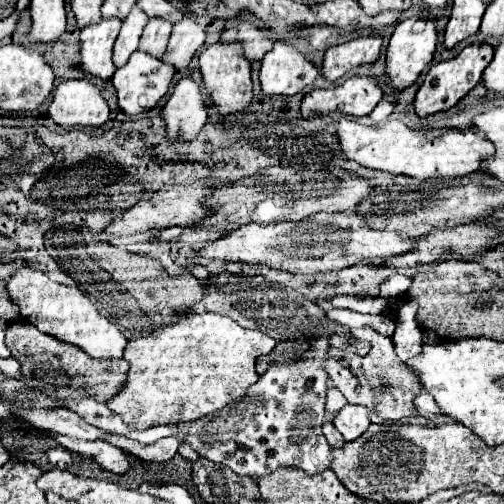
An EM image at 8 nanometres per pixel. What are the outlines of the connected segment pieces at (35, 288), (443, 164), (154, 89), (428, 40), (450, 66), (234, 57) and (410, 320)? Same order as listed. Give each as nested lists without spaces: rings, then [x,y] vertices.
[[[19,268],[7,280],[7,292],[13,304],[19,306],[19,314],[23,320],[39,328],[41,332],[81,348],[91,358],[123,358],[123,350],[127,346],[125,334],[117,328],[117,324],[97,312],[97,308],[89,302],[89,298],[77,286],[65,286],[49,280],[49,276],[35,268]]]
[[[345,116],[333,126],[337,130],[341,150],[347,158],[359,162],[365,168],[375,168],[391,174],[407,174],[417,180],[467,176],[481,168],[479,164],[483,158],[493,154],[493,144],[471,130],[413,130],[395,118],[387,120],[387,124],[381,126],[367,126]]]
[[[135,50],[129,58],[129,62],[125,66],[121,66],[119,70],[115,70],[113,74],[113,84],[117,88],[117,100],[119,100],[119,108],[127,114],[127,116],[137,116],[145,110],[151,110],[159,98],[167,92],[171,78],[175,74],[175,68],[167,62],[163,62],[161,58],[155,58],[147,52]]]
[[[413,16],[409,20],[399,22],[391,36],[389,48],[387,48],[387,76],[389,76],[391,86],[395,90],[403,90],[403,88],[411,86],[419,78],[423,68],[433,60],[435,46],[437,46],[435,20],[425,20],[425,18]]]
[[[469,44],[455,58],[433,64],[415,96],[417,114],[427,116],[427,114],[435,114],[439,110],[447,110],[447,108],[455,106],[481,80],[481,74],[489,66],[491,58],[493,58],[491,44]]]
[[[215,42],[199,54],[199,70],[203,74],[205,90],[219,114],[243,112],[251,102],[251,62],[243,56],[241,42]]]
[[[403,302],[399,306],[399,322],[393,334],[393,344],[397,356],[403,362],[409,360],[409,356],[417,356],[423,346],[421,328],[415,324],[415,312],[417,306],[413,306],[413,302]]]

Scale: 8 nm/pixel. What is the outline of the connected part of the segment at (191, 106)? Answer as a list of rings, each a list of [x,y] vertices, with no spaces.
[[[181,76],[163,106],[161,114],[167,122],[167,134],[173,140],[191,140],[207,120],[207,102],[199,82],[193,76]]]

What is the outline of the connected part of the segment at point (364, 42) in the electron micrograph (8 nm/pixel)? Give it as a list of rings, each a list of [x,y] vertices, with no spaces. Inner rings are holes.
[[[369,34],[369,36],[359,36],[347,44],[331,46],[325,52],[323,74],[333,82],[345,76],[349,70],[357,68],[359,64],[375,62],[381,52],[381,44],[383,44],[381,36]]]

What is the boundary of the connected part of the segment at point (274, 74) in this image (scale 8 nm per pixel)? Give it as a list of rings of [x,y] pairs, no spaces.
[[[287,40],[275,46],[261,60],[261,88],[269,96],[293,96],[313,84],[319,70]]]

